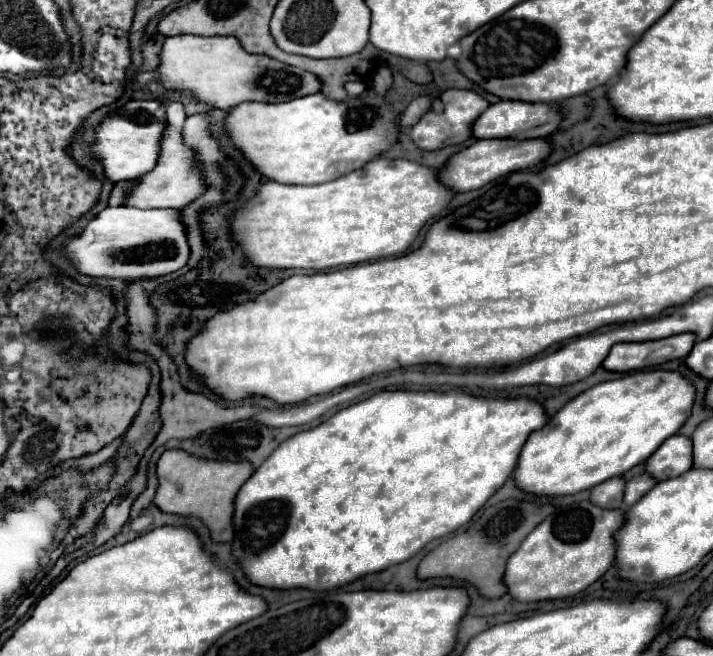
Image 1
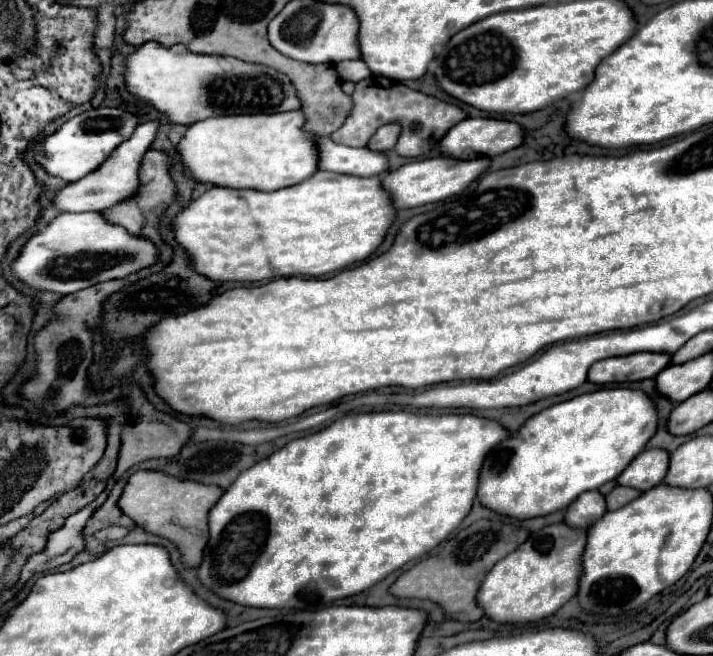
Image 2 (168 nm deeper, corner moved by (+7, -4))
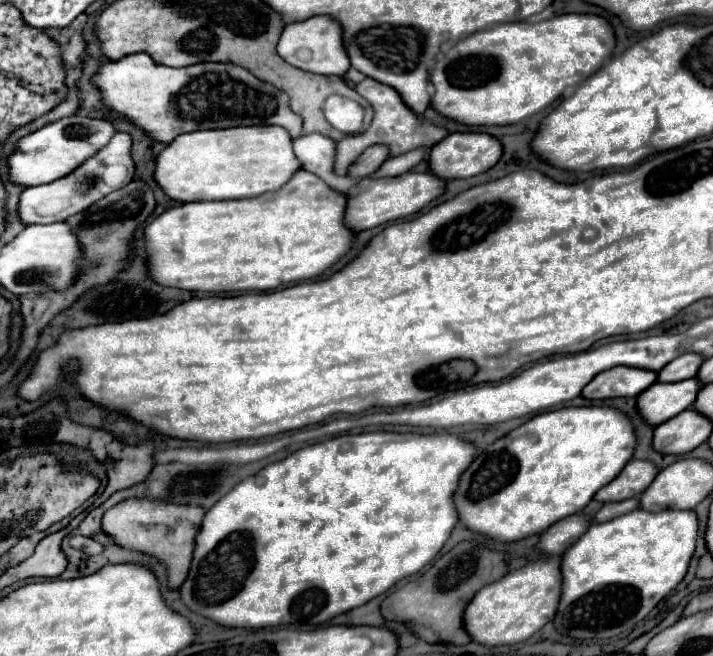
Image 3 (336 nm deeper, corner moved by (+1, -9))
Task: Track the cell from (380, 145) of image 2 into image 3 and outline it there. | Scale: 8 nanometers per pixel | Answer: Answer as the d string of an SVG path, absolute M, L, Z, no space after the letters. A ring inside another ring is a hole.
M375 144L371 148L367 148L357 160L355 164L347 170L351 176L369 176L373 174L385 160L389 158L389 148L383 144Z

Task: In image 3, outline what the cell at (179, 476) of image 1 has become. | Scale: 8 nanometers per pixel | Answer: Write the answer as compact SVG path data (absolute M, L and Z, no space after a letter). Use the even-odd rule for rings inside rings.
M123 500L115 508L109 508L103 516L103 530L121 546L141 550L159 558L169 570L169 586L179 588L191 570L195 552L195 536L199 534L205 508L191 504L163 504L163 500Z

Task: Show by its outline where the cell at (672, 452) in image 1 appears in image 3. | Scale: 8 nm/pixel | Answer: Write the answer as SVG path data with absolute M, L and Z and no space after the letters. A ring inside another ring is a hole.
M631 460L627 468L607 486L603 486L595 500L599 502L615 502L615 500L627 500L643 494L649 484L655 480L659 468L649 460Z

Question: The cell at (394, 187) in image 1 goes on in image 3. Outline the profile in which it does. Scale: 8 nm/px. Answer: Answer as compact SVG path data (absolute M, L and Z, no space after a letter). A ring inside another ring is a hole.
M299 170L277 192L267 192L257 198L187 202L169 208L145 228L151 278L163 286L203 292L263 292L289 282L315 278L345 256L353 246L355 232L345 226L345 208L347 196L335 192L319 176L307 170Z

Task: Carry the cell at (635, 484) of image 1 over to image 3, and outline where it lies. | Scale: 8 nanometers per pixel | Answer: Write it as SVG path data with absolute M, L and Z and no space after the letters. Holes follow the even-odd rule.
M629 498L629 500L621 500L621 502L607 502L597 514L595 514L595 522L607 522L613 520L621 514L627 514L631 510L639 508L639 500L637 498Z

